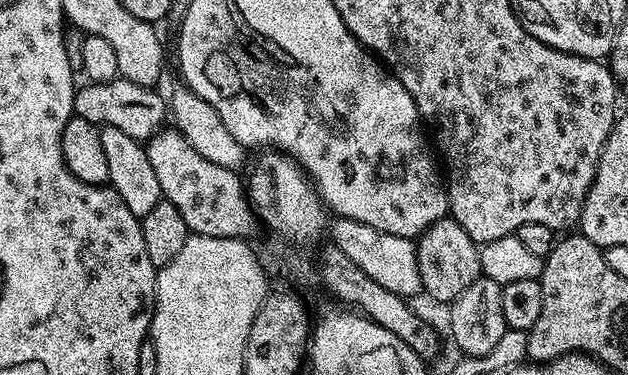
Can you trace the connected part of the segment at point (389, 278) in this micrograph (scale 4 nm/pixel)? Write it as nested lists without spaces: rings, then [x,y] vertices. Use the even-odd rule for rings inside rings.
[[[341,217],[332,223],[334,235],[332,241],[346,254],[351,261],[356,261],[376,285],[384,285],[392,293],[403,297],[423,294],[418,268],[418,249],[414,239],[405,239],[396,233],[384,233],[380,229],[372,229],[372,225],[364,225],[364,221],[352,221]],[[335,222],[335,223],[334,223]]]

